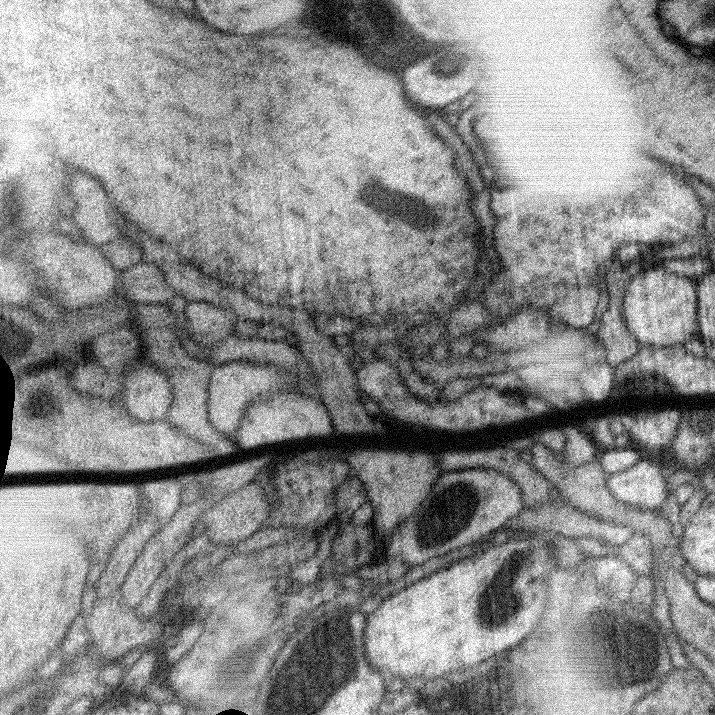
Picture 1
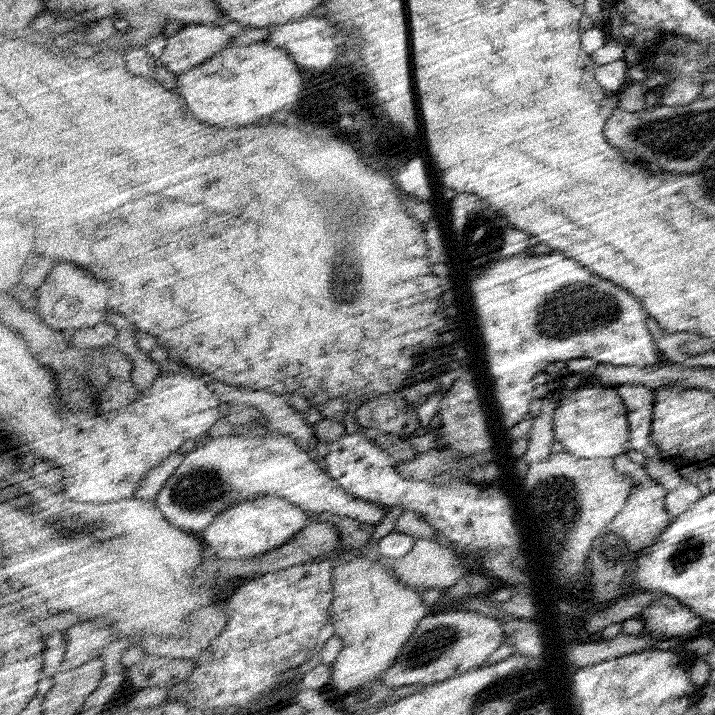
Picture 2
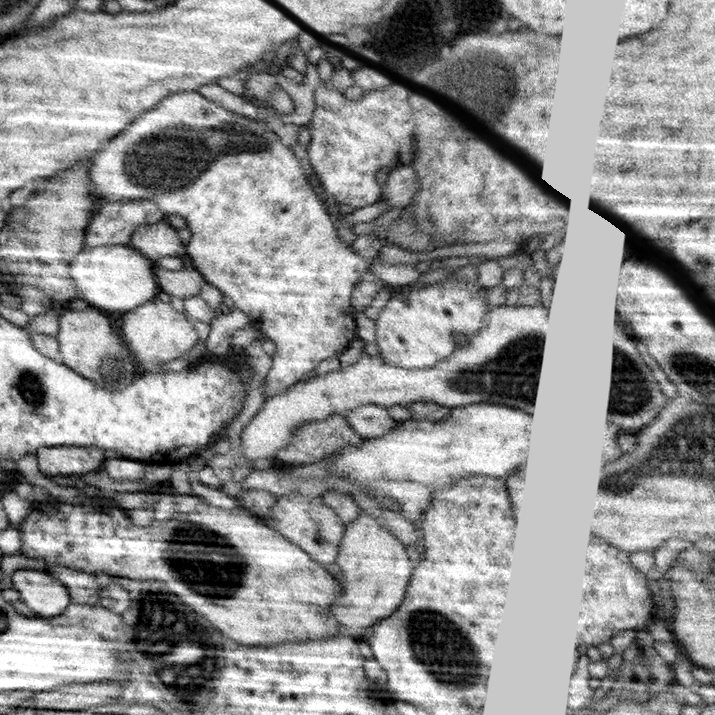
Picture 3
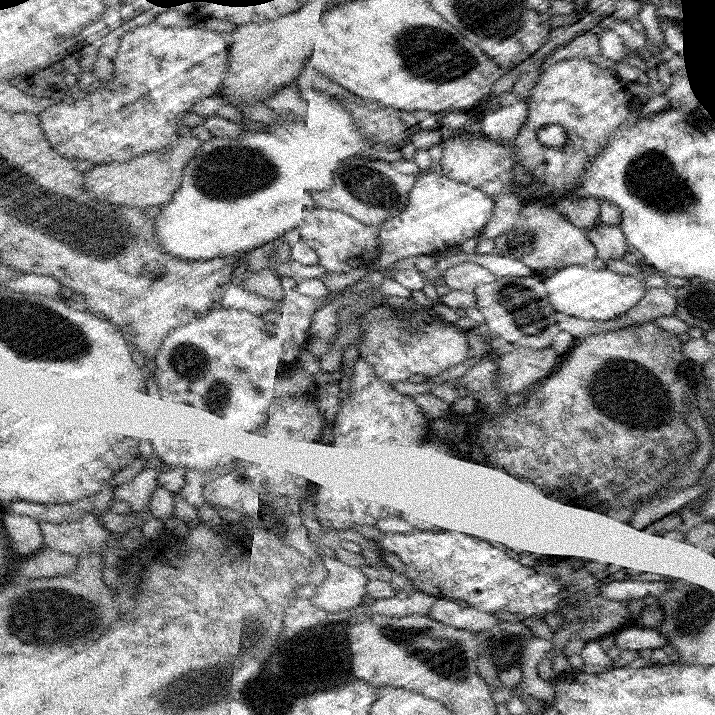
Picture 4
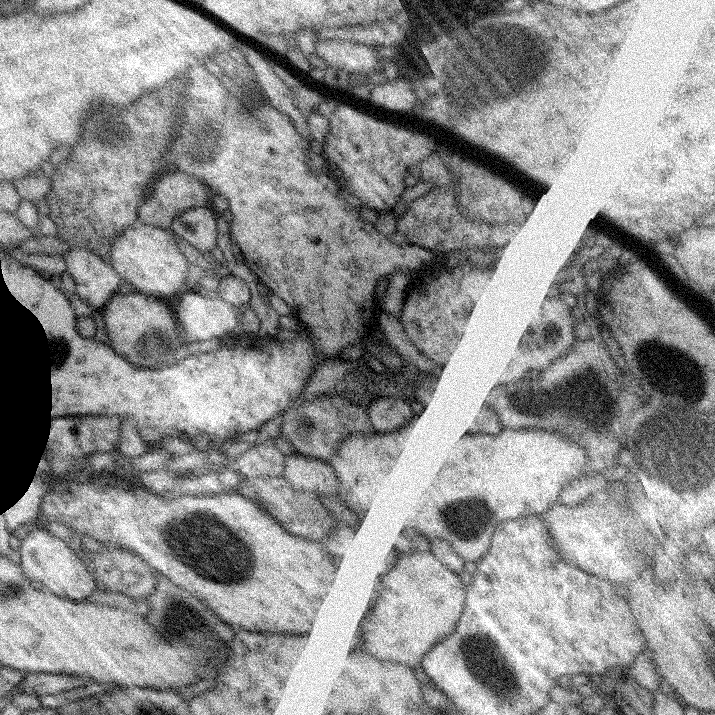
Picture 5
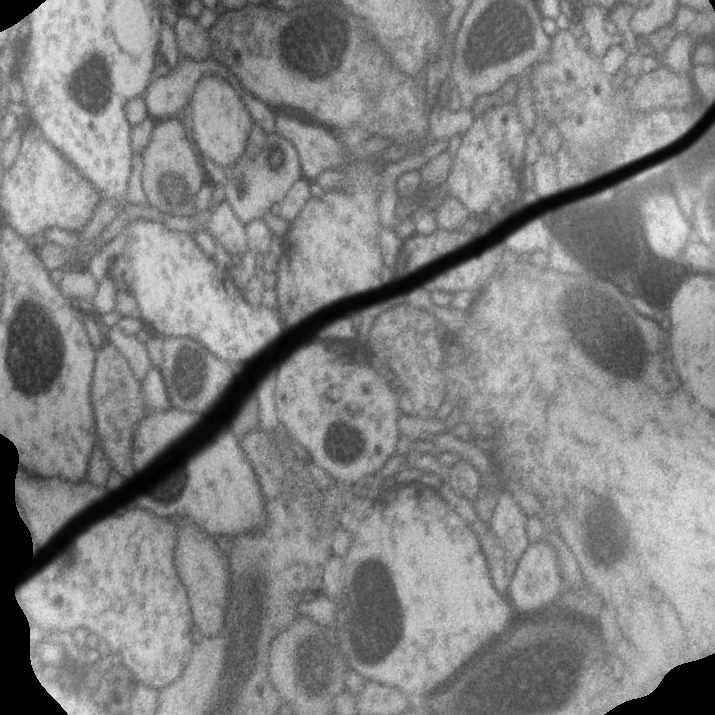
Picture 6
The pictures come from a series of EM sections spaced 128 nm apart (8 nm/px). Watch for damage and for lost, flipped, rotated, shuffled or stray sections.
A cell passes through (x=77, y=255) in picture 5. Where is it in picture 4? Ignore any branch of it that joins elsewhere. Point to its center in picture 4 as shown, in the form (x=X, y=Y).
(x=611, y=242)

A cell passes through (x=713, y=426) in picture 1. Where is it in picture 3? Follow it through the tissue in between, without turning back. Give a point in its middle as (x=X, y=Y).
(x=89, y=342)

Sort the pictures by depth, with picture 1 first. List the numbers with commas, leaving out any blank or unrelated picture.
1, 2, 3, 5, 6, 4

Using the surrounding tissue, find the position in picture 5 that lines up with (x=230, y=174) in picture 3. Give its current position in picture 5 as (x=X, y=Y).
(x=260, y=158)

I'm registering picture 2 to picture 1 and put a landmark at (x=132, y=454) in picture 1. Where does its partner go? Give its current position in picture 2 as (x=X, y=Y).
(x=85, y=532)

